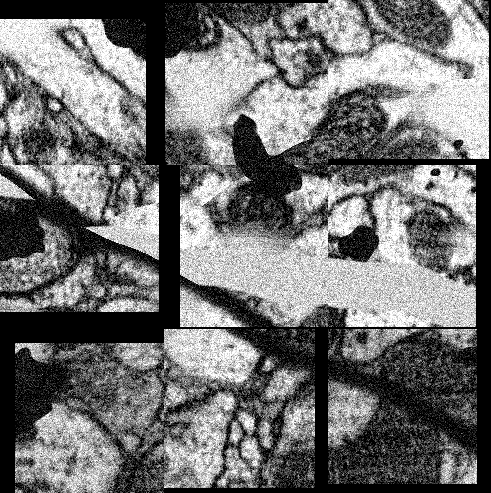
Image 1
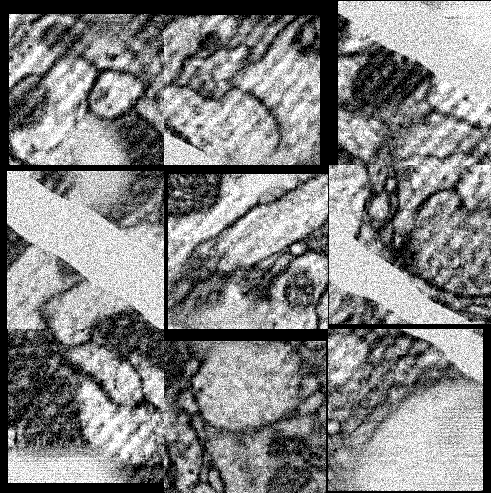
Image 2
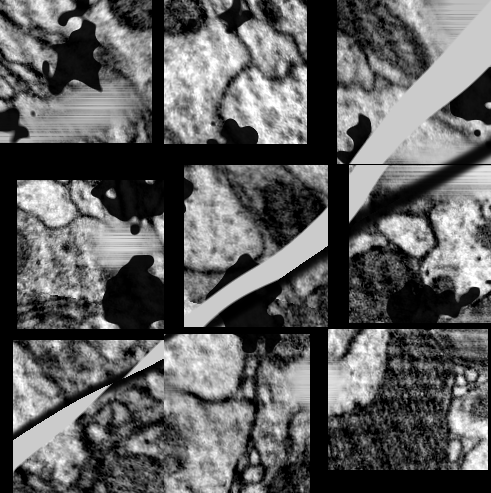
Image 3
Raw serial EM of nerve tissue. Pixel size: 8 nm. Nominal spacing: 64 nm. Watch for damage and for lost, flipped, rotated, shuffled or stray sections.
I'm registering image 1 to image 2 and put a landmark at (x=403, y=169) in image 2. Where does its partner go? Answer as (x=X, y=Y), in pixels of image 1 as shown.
(x=103, y=175)

